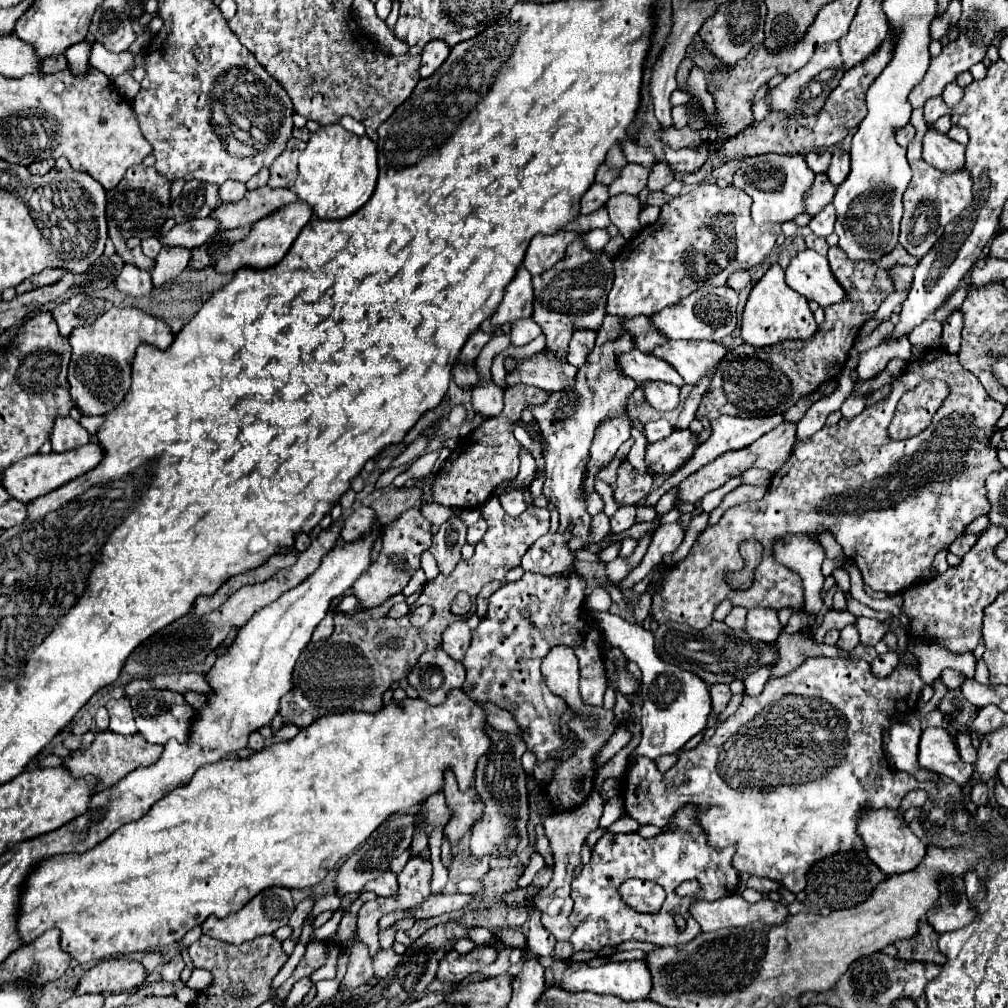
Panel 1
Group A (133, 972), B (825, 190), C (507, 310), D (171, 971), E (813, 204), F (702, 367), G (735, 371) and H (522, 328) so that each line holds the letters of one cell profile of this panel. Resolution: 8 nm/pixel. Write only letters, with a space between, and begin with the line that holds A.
A
B E
C
D
F
G
H

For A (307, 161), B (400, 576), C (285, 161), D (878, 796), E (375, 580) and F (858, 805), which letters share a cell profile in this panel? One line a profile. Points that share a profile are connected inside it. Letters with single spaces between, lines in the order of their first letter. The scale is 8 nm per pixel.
A
B E
C
D F

